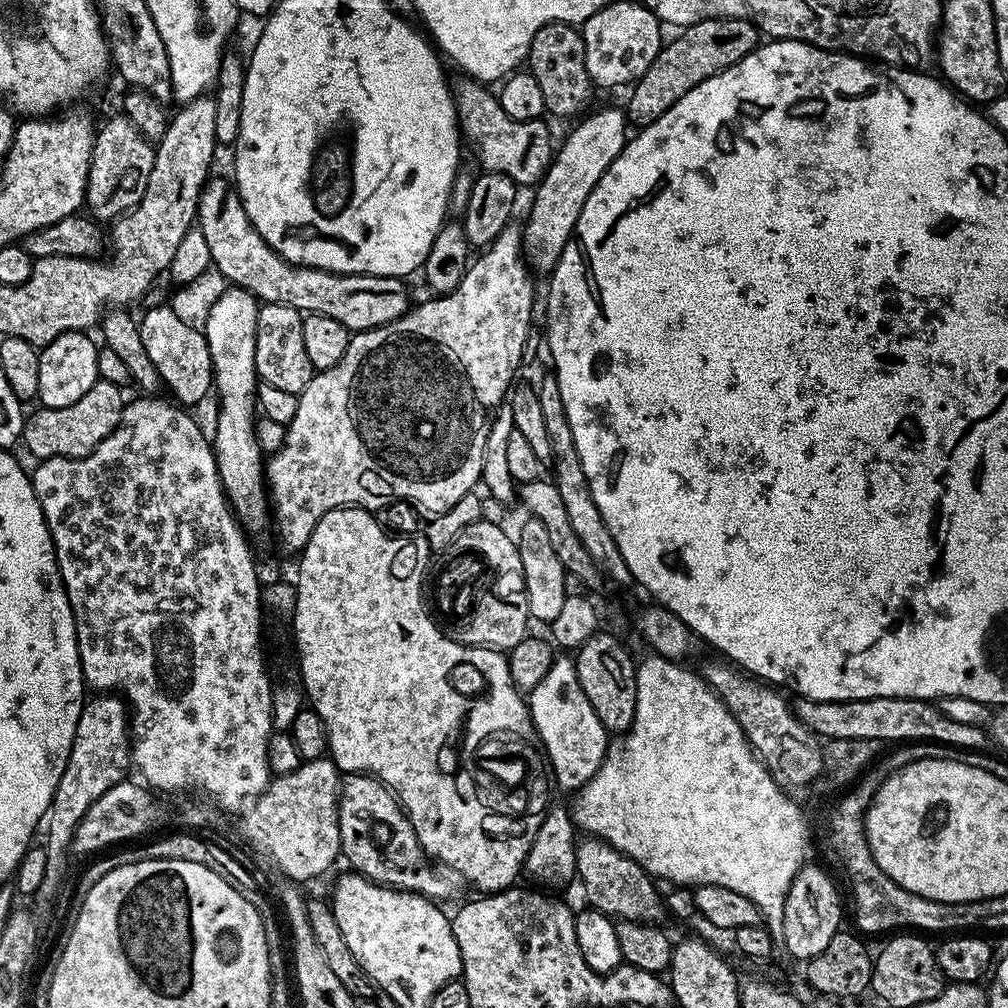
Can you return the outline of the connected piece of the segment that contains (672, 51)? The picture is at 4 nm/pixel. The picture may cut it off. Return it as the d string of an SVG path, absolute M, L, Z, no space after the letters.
M725 16L710 20L699 20L696 24L689 24L672 41L661 47L660 53L650 62L650 66L631 85L632 93L628 96L626 120L629 125L636 124L637 129L649 128L654 121L662 118L674 102L678 102L694 86L706 82L714 74L734 66L746 54L753 52L758 46L758 29L751 19L738 16Z

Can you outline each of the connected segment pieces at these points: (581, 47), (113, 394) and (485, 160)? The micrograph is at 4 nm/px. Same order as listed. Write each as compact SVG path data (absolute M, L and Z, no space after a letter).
M570 24L541 26L530 42L526 68L531 72L534 82L538 82L542 89L545 113L579 117L585 111L583 108L592 96L594 85L586 70L586 46L579 27Z
M100 378L97 379L94 386L90 386L90 390L86 390L86 394L82 394L82 398L78 398L78 402L74 402L70 406L61 408L40 406L37 407L37 412L29 411L24 422L23 447L28 447L29 454L36 456L37 461L49 460L55 456L69 456L78 460L80 457L90 454L118 426L126 403L126 396L123 396L122 393L124 392L119 385Z
M460 78L457 84L451 85L452 99L456 101L456 118L458 127L462 133L463 139L472 143L472 148L476 151L476 156L480 159L480 168L486 172L497 172L506 174L518 186L524 184L539 185L545 174L548 173L548 167L552 164L554 155L554 143L552 144L552 132L544 125L543 119L539 120L512 120L506 110L502 110L497 93L492 92L491 87L485 86L479 80L471 78Z

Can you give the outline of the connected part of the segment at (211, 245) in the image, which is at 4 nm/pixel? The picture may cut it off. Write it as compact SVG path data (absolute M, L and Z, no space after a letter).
M209 179L200 191L200 203L196 206L196 224L202 230L202 238L206 238L206 247L210 249L211 267L217 268L228 279L229 285L245 288L257 301L265 304L285 304L297 308L302 314L326 314L326 318L334 318L342 322L348 331L355 334L377 328L383 324L402 318L410 307L408 288L399 276L343 276L340 272L327 272L321 268L303 268L301 264L292 264L283 260L274 249L258 234L258 230L250 222L239 195L233 185L224 180Z

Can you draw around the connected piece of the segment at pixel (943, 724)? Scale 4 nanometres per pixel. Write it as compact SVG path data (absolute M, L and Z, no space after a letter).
M883 696L882 698L870 698L869 700L805 700L800 698L795 701L794 711L796 717L811 732L815 732L821 738L878 738L885 742L891 742L891 740L896 740L892 742L931 742L961 750L980 750L985 747L983 745L984 740L986 744L986 732L983 727L954 722L950 718L946 718L935 703L927 700L911 700L910 698L898 698L897 696Z

